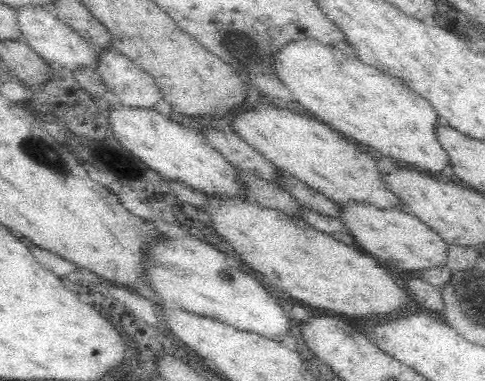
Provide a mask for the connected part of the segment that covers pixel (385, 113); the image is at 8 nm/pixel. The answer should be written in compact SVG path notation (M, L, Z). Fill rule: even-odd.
M311 39L287 45L285 53L279 53L275 67L278 78L283 79L284 85L291 89L291 93L299 99L303 107L315 113L312 116L337 130L350 141L355 139L363 143L361 147L367 147L376 156L385 156L386 159L413 165L414 170L437 178L443 173L443 169L451 165L451 156L438 138L438 127L445 121L434 107L403 84L399 78L365 65L355 54L345 52L339 47L325 47Z

